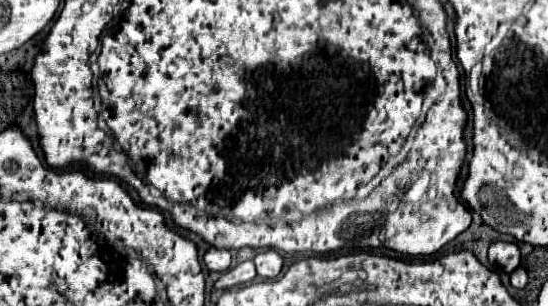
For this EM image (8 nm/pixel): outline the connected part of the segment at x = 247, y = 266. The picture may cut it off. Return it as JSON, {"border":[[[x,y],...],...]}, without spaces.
{"border":[[[246,260],[242,264],[238,264],[236,268],[224,272],[218,280],[216,280],[216,288],[222,288],[222,290],[228,290],[228,288],[234,288],[234,286],[240,286],[240,284],[248,284],[256,278],[256,268],[254,268],[254,262],[252,260]]]}

